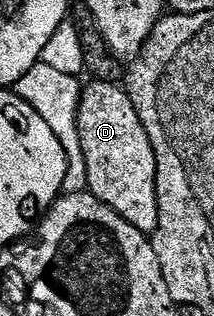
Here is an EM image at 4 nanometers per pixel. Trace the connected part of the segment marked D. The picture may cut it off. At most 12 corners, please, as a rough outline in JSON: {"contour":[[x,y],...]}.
{"contour":[[113,82],[79,95],[87,190],[151,236],[153,144]]}

